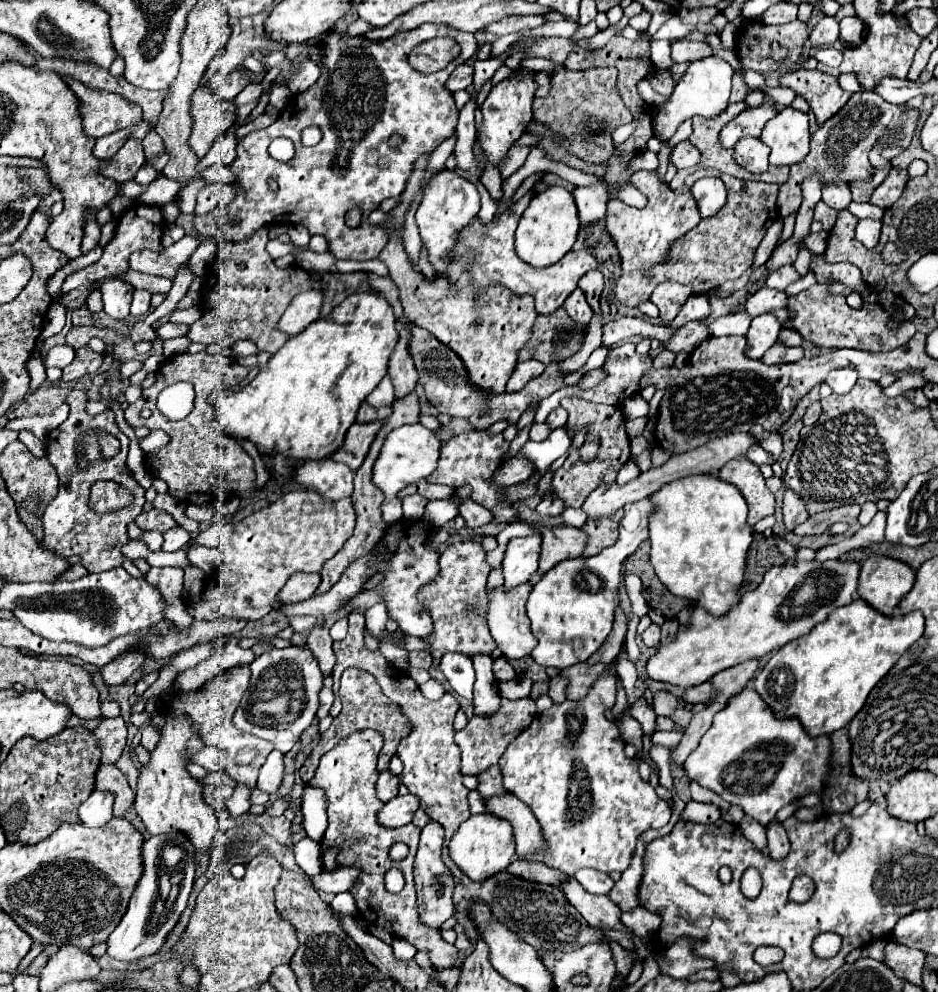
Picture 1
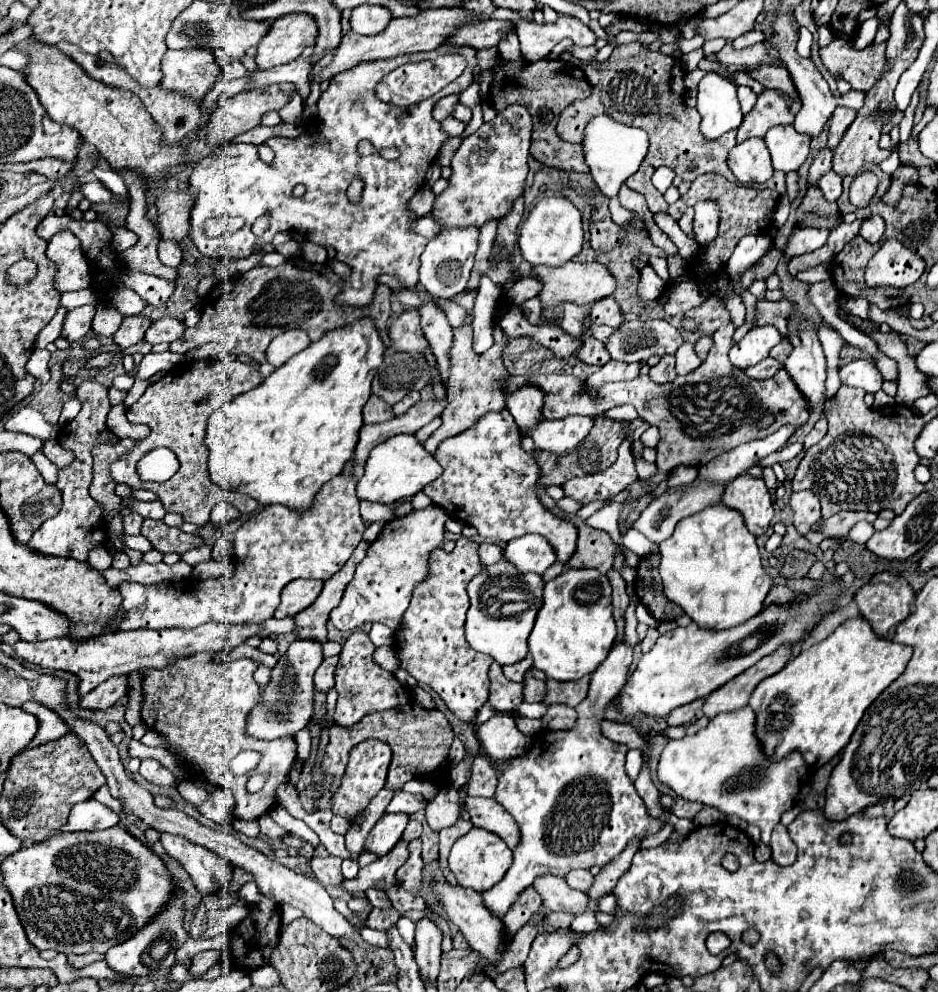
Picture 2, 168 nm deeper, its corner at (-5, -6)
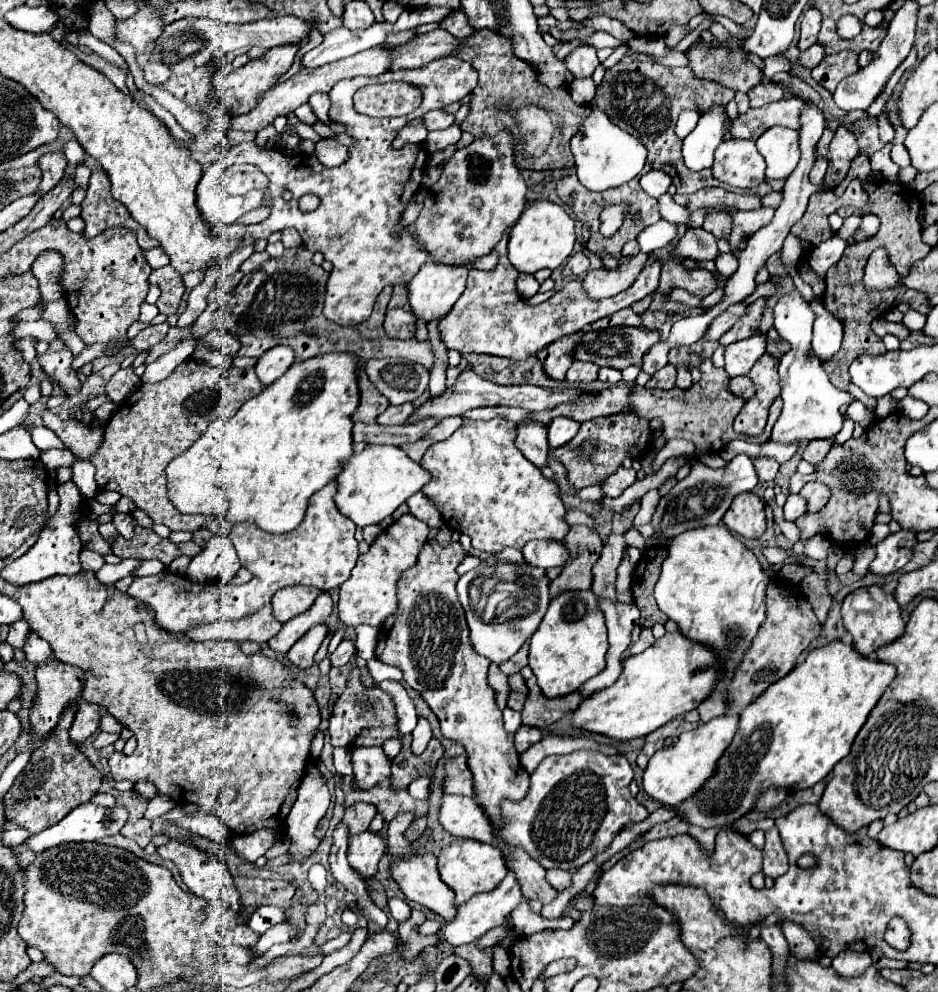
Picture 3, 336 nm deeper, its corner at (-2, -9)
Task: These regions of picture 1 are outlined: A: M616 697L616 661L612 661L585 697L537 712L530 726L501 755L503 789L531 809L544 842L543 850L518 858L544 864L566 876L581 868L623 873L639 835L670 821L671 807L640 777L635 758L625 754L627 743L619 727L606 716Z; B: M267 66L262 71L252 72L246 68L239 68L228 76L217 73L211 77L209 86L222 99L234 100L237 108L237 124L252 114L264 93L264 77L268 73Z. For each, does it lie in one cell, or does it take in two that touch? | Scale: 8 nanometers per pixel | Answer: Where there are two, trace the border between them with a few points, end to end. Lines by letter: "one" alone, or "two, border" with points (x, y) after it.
A: one
B: two, border (259, 83), (251, 82), (234, 99)

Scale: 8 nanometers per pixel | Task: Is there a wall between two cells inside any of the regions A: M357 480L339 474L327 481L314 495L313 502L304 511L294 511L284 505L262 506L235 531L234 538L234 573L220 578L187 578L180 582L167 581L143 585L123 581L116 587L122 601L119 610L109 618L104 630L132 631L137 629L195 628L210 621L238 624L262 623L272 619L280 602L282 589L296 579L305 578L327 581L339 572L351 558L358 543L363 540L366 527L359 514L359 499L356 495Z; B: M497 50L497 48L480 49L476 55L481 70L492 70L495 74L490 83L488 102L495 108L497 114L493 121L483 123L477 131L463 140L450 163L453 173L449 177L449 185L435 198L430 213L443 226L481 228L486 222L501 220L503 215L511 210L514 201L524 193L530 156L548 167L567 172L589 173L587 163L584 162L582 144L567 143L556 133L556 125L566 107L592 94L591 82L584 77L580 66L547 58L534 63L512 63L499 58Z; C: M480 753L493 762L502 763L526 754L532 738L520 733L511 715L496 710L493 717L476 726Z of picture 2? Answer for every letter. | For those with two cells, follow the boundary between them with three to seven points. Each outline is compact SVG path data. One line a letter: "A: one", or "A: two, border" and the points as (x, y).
A: one
B: two, border (497, 112), (512, 103), (521, 104), (528, 110), (532, 120), (530, 155)
C: one

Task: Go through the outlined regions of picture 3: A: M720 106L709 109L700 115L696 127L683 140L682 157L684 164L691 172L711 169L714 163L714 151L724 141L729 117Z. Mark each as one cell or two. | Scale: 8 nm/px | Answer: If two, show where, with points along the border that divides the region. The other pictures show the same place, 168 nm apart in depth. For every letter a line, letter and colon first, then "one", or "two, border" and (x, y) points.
A: one

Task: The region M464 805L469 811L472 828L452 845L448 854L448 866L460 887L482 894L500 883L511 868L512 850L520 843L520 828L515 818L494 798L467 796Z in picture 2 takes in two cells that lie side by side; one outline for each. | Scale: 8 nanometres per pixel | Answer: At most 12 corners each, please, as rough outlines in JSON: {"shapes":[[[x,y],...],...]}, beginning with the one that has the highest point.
{"shapes":[[[467,796],[472,826],[512,850],[519,824],[496,799]],[[472,826],[452,845],[460,887],[482,894],[503,880],[513,851]]]}

